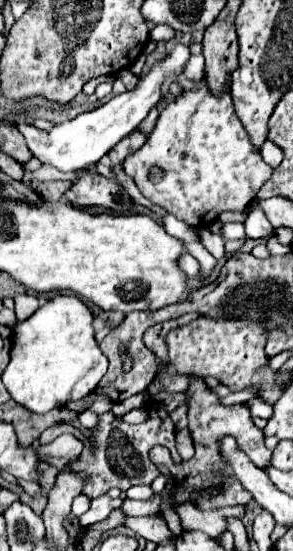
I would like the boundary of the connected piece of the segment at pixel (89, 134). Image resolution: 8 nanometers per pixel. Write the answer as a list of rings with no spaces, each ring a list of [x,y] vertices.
[[[176,42],[176,46],[172,48],[172,52],[166,54],[166,58],[154,62],[148,70],[148,74],[142,74],[138,78],[138,84],[134,90],[126,90],[120,96],[114,96],[112,100],[108,100],[106,104],[98,106],[92,112],[84,112],[80,116],[76,116],[70,122],[58,124],[54,126],[50,132],[38,130],[32,124],[16,124],[20,128],[20,132],[24,134],[28,148],[32,150],[32,154],[42,160],[44,164],[50,164],[62,172],[74,172],[74,170],[82,170],[88,168],[92,164],[96,164],[110,148],[114,148],[124,136],[128,136],[130,132],[134,132],[138,128],[138,124],[148,116],[148,112],[160,102],[162,98],[162,84],[166,78],[174,78],[180,76],[186,68],[190,60],[190,48],[182,42]]]

